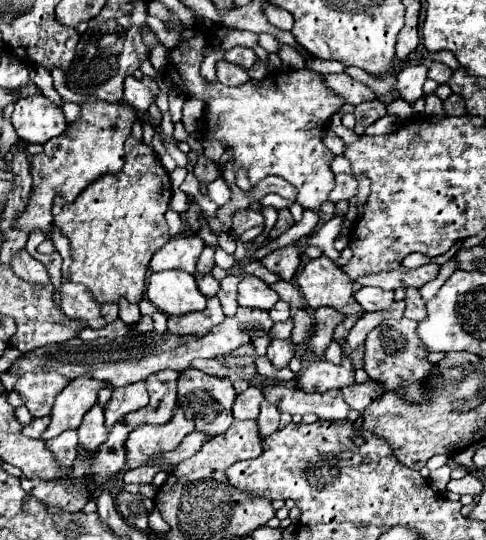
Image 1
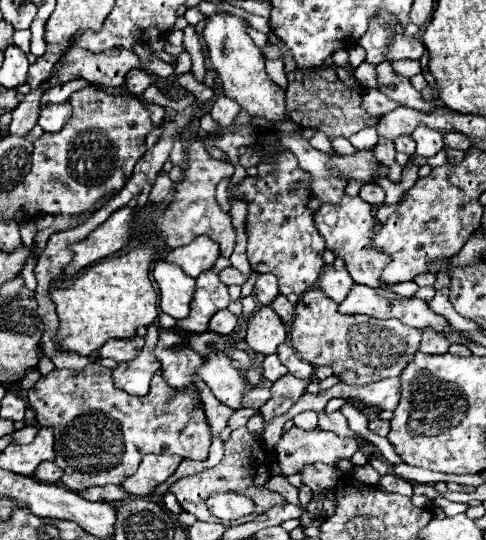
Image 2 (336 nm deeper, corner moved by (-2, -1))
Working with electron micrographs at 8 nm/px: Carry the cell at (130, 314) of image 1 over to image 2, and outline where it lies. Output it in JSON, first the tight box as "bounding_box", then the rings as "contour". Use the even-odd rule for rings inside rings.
{"bounding_box":[113,324,161,396],"contour":[[[151,324],[141,354],[135,360],[127,364],[119,364],[113,370],[113,380],[119,390],[125,390],[127,394],[135,394],[135,396],[143,396],[149,392],[149,382],[153,374],[161,368],[159,360],[153,354],[155,342],[157,342],[157,326]]]}

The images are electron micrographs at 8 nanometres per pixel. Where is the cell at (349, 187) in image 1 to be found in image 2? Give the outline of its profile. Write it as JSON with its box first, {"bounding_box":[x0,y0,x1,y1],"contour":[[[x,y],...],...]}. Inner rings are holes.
{"bounding_box":[359,184,385,206],"contour":[[[365,184],[365,186],[361,186],[359,198],[369,202],[371,206],[383,206],[383,202],[385,202],[385,190],[379,184]]]}

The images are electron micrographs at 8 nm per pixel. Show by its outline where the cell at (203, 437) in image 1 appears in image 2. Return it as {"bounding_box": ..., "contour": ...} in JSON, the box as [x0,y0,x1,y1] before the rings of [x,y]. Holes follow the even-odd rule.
{"bounding_box":[229,408,259,430],"contour":[[[241,408],[241,410],[237,410],[237,412],[231,416],[231,420],[229,420],[229,428],[235,430],[235,428],[239,428],[239,426],[245,426],[247,420],[249,420],[255,412],[259,412],[259,410],[251,410],[251,408]]]}

